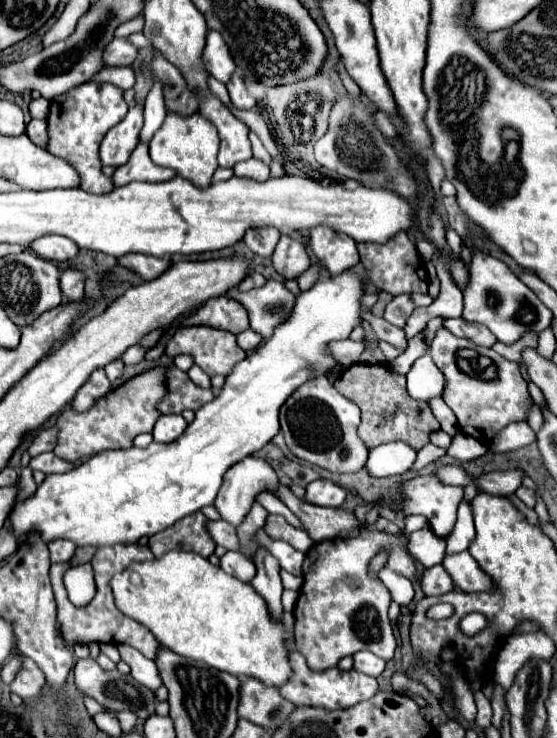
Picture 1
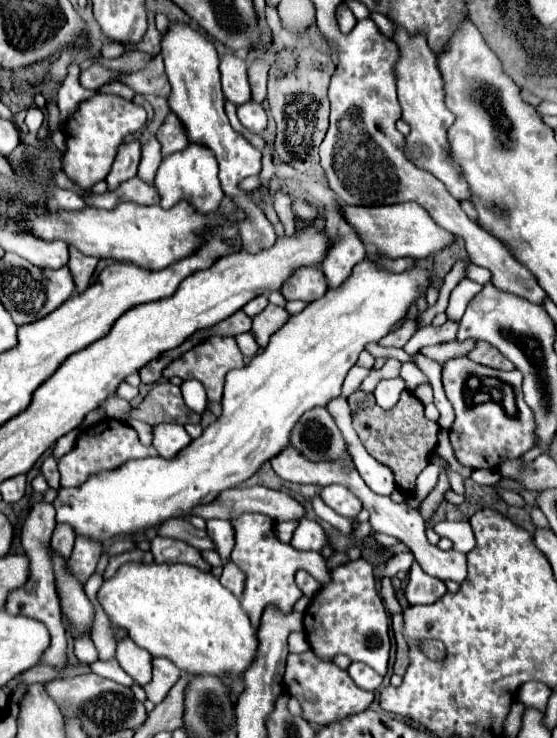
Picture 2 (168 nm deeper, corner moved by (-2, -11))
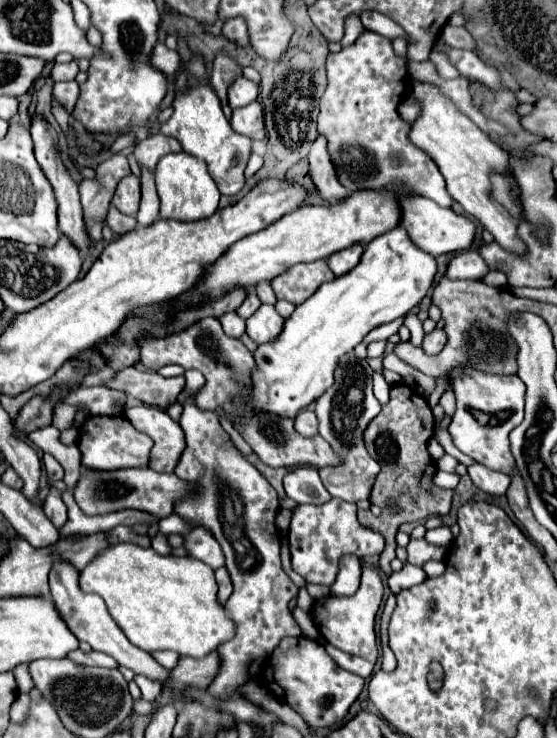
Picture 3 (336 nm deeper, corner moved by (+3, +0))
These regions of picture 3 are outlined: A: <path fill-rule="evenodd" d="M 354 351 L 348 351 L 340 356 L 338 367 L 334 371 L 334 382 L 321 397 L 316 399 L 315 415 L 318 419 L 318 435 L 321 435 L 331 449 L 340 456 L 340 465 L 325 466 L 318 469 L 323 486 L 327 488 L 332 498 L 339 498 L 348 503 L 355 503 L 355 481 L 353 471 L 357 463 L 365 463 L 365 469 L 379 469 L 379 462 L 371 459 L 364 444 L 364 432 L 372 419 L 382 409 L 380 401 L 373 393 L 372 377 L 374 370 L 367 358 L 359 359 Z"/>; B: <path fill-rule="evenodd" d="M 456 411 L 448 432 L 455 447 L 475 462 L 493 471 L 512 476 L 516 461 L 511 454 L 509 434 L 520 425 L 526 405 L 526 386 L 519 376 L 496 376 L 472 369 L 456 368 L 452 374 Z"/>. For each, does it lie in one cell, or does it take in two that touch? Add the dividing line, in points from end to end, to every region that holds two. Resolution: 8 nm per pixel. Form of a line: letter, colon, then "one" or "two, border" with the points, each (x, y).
A: one
B: one

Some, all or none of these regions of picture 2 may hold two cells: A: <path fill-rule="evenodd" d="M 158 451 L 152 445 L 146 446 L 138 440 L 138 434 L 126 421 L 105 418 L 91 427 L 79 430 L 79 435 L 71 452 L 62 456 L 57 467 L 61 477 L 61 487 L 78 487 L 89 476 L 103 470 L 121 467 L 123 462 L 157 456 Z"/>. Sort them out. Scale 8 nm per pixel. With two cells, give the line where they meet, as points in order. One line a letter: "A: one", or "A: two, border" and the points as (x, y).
A: one

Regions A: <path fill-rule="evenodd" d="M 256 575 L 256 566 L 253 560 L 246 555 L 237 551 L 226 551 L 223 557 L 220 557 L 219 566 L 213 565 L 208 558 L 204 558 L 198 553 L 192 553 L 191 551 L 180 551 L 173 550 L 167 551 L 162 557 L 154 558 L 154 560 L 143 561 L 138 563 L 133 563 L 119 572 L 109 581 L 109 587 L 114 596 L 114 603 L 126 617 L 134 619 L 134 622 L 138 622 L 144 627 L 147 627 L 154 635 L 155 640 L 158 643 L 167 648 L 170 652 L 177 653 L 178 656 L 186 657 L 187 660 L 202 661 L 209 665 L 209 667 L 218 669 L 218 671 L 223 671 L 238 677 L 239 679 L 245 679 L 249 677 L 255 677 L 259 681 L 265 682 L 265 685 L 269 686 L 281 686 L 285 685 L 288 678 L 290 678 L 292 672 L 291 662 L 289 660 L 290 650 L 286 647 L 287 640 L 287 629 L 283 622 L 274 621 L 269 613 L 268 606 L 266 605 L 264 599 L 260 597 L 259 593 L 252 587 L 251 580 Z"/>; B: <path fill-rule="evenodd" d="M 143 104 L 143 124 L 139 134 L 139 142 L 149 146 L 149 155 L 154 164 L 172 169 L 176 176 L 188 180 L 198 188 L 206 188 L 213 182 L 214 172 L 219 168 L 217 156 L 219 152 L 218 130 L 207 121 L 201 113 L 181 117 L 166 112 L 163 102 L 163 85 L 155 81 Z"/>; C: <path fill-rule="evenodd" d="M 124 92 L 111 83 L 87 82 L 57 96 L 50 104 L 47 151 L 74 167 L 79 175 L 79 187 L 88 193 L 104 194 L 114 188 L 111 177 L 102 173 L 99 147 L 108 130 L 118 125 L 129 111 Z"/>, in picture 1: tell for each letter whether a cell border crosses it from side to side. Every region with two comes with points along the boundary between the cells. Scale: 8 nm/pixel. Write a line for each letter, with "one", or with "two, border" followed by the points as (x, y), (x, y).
A: two, border (218, 566), (240, 580), (250, 582)
B: two, border (167, 113), (157, 129), (148, 144)
C: one

